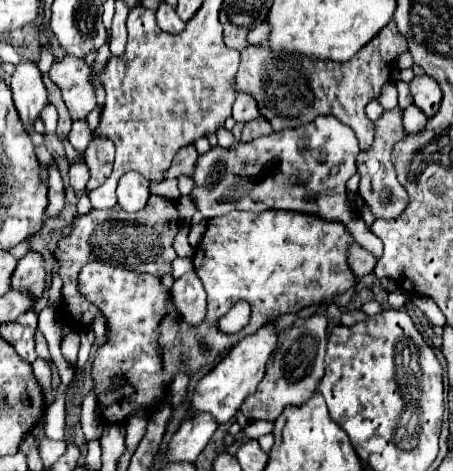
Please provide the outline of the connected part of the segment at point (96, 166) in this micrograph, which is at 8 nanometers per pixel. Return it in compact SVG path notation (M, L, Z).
M93 140L91 146L85 150L85 162L91 170L91 178L87 182L87 192L101 186L113 168L115 158L115 146L111 140Z

